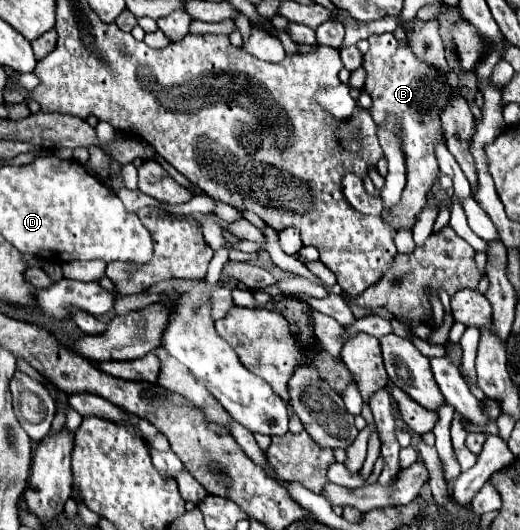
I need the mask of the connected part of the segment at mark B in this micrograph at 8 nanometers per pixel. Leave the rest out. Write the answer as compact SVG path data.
M383 33L383 35L371 35L369 39L369 51L365 53L363 59L363 69L367 71L365 79L365 91L373 99L371 117L375 123L383 123L389 115L393 115L401 123L403 131L403 153L407 161L407 185L401 195L401 203L389 211L389 215L381 215L395 231L399 227L413 229L417 215L423 211L427 203L427 191L431 189L433 181L439 177L439 165L435 159L435 145L445 141L443 139L443 129L441 129L441 109L449 103L453 95L459 95L457 89L457 75L449 71L443 75L435 67L419 61L407 41L397 41L393 33Z

